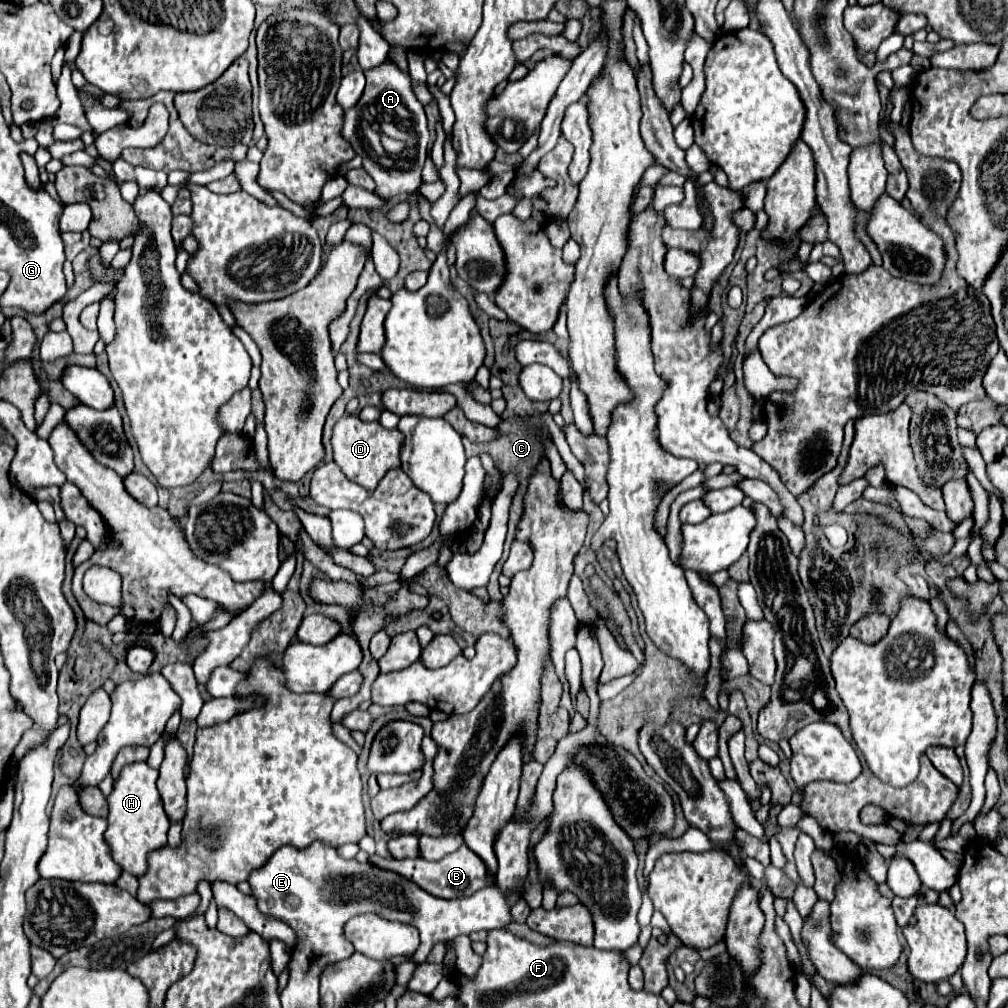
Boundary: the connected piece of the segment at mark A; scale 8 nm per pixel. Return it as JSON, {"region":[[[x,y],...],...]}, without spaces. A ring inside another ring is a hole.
{"region":[[[391,60],[381,64],[379,68],[367,70],[365,76],[367,76],[367,86],[363,90],[363,96],[351,110],[345,110],[341,134],[353,146],[355,154],[363,158],[363,168],[369,172],[369,176],[377,184],[377,188],[375,188],[377,196],[389,200],[397,194],[417,194],[419,184],[421,184],[421,170],[423,170],[423,162],[425,162],[425,154],[427,154],[427,144],[429,144],[425,110],[411,90],[409,76],[403,74]],[[363,118],[373,120],[379,126],[379,132],[385,132],[389,126],[393,126],[391,128],[391,136],[393,136],[393,132],[399,130],[401,132],[399,136],[405,142],[405,148],[399,154],[385,154],[385,156],[375,154],[373,148],[369,148],[363,140],[363,132],[359,126]]]}

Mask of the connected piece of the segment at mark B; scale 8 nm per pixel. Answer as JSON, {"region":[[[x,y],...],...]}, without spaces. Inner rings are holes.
{"region":[[[461,846],[457,852],[445,856],[443,860],[437,860],[437,862],[427,862],[427,860],[419,860],[419,858],[415,858],[415,860],[409,860],[409,858],[407,860],[387,860],[377,854],[371,856],[371,862],[383,870],[391,870],[391,872],[397,872],[397,874],[413,880],[425,892],[429,892],[437,898],[467,898],[467,896],[475,894],[479,888],[487,886],[487,882],[491,882],[487,876],[485,864],[467,846]]]}

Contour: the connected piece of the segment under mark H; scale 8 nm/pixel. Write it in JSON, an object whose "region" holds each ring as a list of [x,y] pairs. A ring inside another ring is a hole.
{"region":[[[135,762],[131,766],[125,766],[121,770],[121,776],[119,780],[115,782],[115,788],[113,792],[109,794],[107,802],[109,802],[109,828],[105,832],[105,838],[107,842],[111,842],[111,852],[113,852],[113,860],[129,874],[135,874],[135,876],[141,876],[147,872],[147,854],[157,850],[157,848],[163,848],[167,846],[167,830],[169,830],[169,818],[163,810],[163,802],[161,802],[161,796],[157,792],[157,782],[159,778],[159,772],[155,768],[151,768],[147,762]]]}

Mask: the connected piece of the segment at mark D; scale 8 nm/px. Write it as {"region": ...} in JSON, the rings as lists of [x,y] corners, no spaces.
{"region":[[[343,416],[333,428],[333,458],[347,478],[373,490],[387,470],[399,466],[399,448],[403,446],[403,434],[399,430],[387,430],[379,422],[363,422],[357,416]]]}

